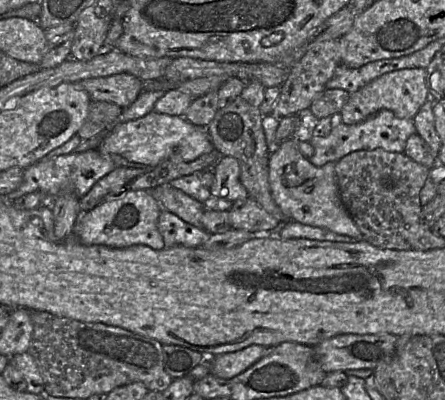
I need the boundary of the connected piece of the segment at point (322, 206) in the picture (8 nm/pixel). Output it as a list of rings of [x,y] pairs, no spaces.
[[[295,132],[283,140],[269,160],[269,183],[273,198],[288,220],[302,224],[321,227],[334,233],[363,240],[363,235],[343,205],[335,166],[336,162],[328,162],[321,167],[314,166],[304,157],[298,147]]]

